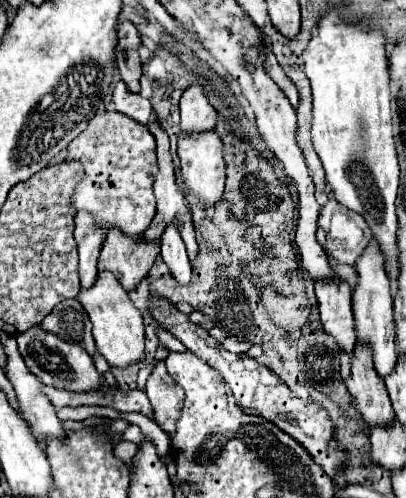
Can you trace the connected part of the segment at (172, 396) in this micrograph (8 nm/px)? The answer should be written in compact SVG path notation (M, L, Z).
M155 361L153 371L147 379L145 393L155 409L155 421L165 433L173 431L173 421L177 421L177 413L181 411L183 393L179 385L173 385L171 377L167 375L165 361Z

